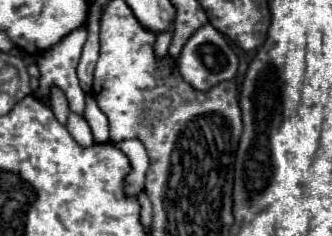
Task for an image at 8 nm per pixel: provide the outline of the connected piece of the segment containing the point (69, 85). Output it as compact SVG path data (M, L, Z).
M82 24L80 28L66 34L58 44L54 44L38 58L38 68L42 74L38 94L48 96L50 86L58 86L64 90L70 110L78 114L82 114L84 110L84 92L78 86L74 66L78 64L86 36L88 36L88 26Z

